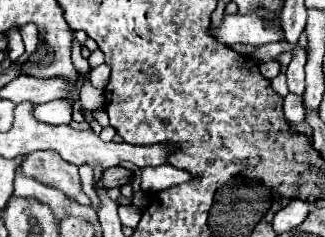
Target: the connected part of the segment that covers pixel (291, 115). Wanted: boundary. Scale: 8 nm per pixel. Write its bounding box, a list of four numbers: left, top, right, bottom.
[283,93,305,125]

